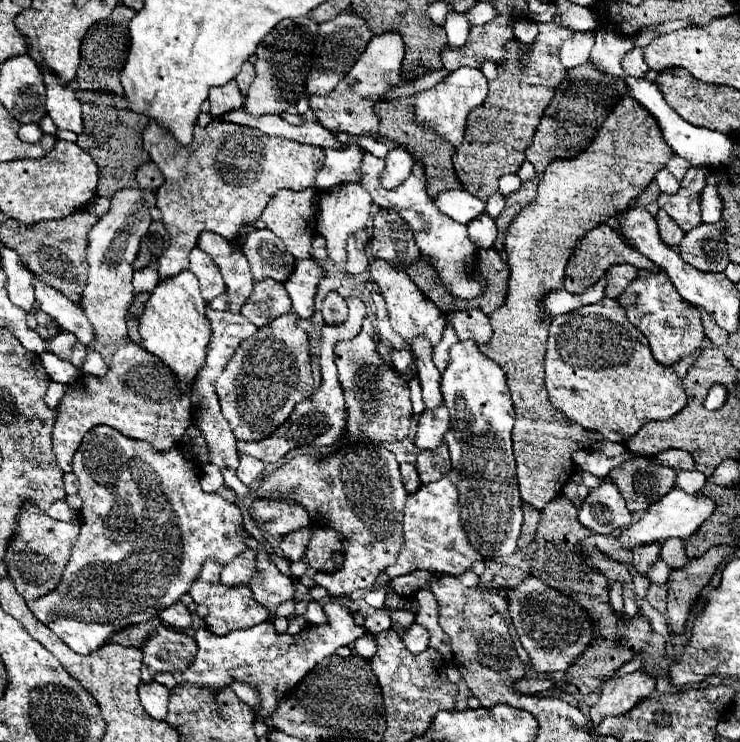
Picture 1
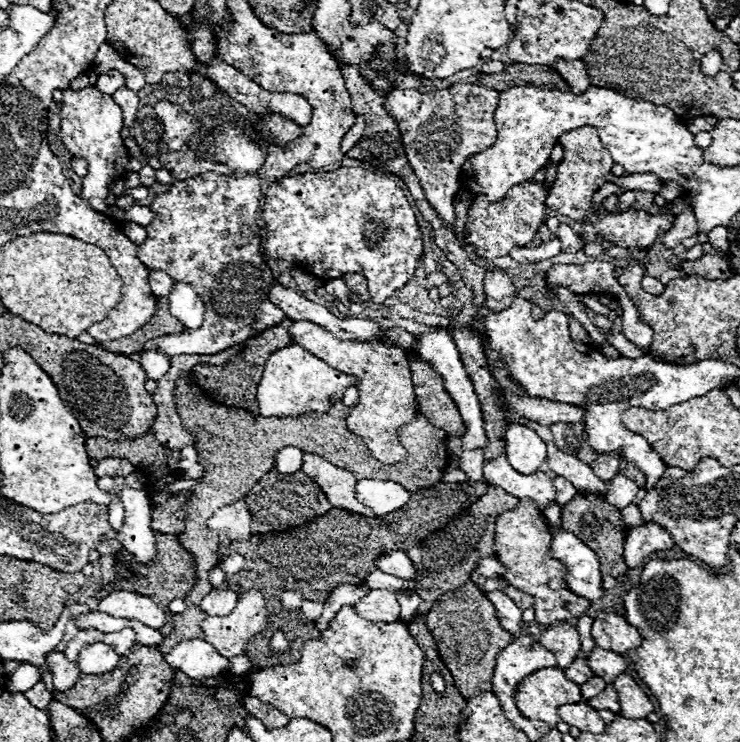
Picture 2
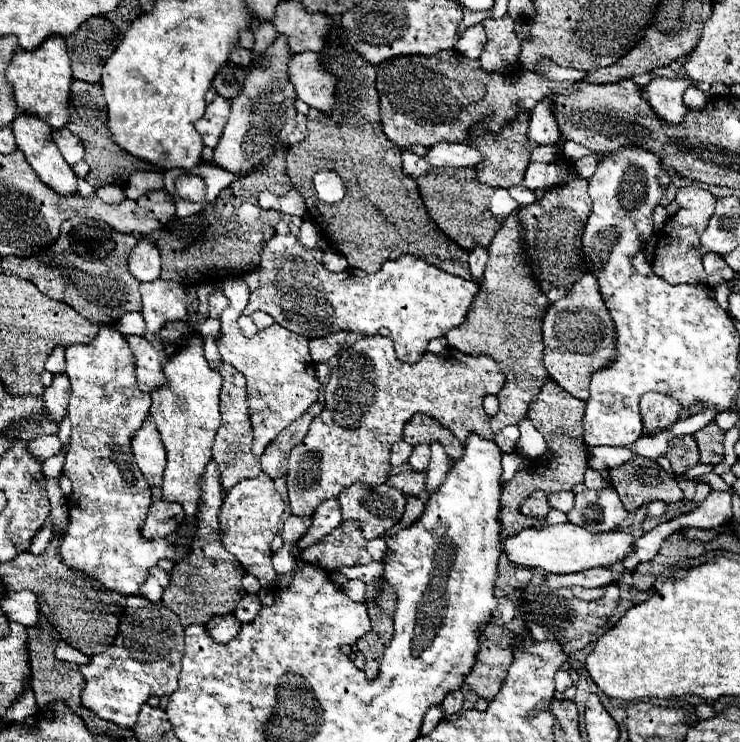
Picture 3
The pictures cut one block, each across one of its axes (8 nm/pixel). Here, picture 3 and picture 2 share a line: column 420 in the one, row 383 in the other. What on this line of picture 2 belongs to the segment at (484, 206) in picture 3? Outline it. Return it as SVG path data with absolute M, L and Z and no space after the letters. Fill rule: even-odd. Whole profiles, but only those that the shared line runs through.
M192 370L178 376L176 388L174 388L174 402L176 402L176 410L182 418L182 424L196 438L194 446L198 450L198 460L200 460L202 468L206 470L206 474L202 478L198 478L198 484L190 490L190 498L184 506L184 512L186 512L184 530L178 534L178 540L182 542L182 546L186 550L190 550L190 554L194 558L196 584L190 590L190 594L184 598L186 610L182 614L174 616L172 636L168 636L160 644L156 644L156 648L162 654L168 654L176 644L180 644L184 640L194 640L194 638L202 640L204 638L204 630L200 624L204 622L206 612L200 608L200 602L212 590L208 576L218 562L218 552L216 552L218 540L208 536L206 520L222 506L228 506L230 502L244 498L250 492L250 488L264 474L268 474L274 468L274 458L282 446L298 446L300 450L314 452L314 454L330 460L334 466L342 466L342 468L350 470L356 480L386 478L386 480L406 486L406 490L410 490L410 492L418 492L418 486L430 486L434 482L440 482L440 478L448 466L448 448L446 448L448 434L440 428L436 428L434 424L430 424L422 414L418 414L416 420L410 422L410 426L412 426L412 436L428 438L428 456L418 458L418 460L428 460L426 462L428 472L424 470L424 474L428 474L428 484L426 484L426 480L422 480L422 466L418 466L418 472L416 472L416 468L412 468L410 462L408 462L408 466L380 464L370 454L364 440L346 428L346 418L348 418L350 408L346 408L342 402L338 402L332 412L306 412L302 416L264 418L260 414L252 414L252 412L246 412L246 410L234 408L234 406L222 406L220 402L212 400L192 380ZM432 444L436 446L434 450L432 450ZM438 444L442 444L442 450L438 450Z

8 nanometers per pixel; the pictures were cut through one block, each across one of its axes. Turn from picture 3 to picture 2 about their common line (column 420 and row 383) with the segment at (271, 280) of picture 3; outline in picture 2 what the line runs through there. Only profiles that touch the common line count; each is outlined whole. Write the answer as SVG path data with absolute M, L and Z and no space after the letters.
M290 344L268 358L264 378L258 384L256 400L260 404L262 416L298 416L304 412L328 412L338 400L342 400L344 390L356 384L358 382L354 376L328 366L302 346Z

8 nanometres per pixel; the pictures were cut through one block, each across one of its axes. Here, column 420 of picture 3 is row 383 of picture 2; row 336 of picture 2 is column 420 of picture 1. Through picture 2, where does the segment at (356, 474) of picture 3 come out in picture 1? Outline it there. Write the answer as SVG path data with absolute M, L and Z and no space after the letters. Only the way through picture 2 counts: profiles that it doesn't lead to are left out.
M374 260L370 264L368 274L381 288L382 295L388 295L391 325L406 341L408 346L412 346L414 338L418 338L418 336L424 336L432 346L436 346L440 342L440 338L442 338L442 330L446 328L446 316L436 308L436 304L430 298L426 298L416 288L416 284L408 278L408 274L404 270L400 270L400 268L396 268L396 266L390 266L390 262L386 262L386 260Z

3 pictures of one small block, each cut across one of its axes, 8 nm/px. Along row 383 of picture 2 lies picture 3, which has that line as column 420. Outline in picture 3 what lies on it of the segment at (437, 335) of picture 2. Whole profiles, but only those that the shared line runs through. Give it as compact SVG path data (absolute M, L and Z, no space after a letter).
M418 444L418 446L414 446L412 456L410 456L412 468L414 468L416 472L422 472L422 470L426 470L428 460L430 460L430 448L428 448L428 444Z

